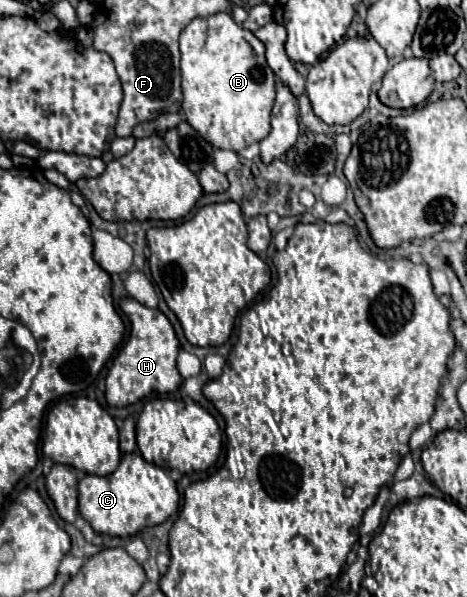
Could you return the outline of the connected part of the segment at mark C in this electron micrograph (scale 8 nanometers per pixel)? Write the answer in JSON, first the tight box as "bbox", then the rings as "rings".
{"bbox":[79,453,179,535],"rings":[[[141,453],[121,457],[119,467],[107,475],[85,475],[79,481],[79,511],[97,533],[135,535],[141,527],[153,527],[167,521],[179,507],[179,491],[169,471],[147,463]]]}

